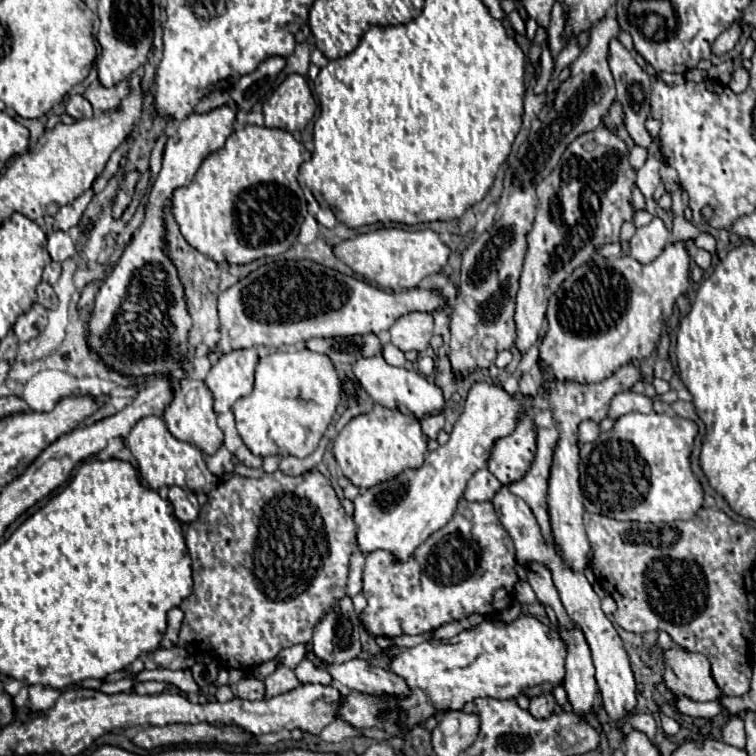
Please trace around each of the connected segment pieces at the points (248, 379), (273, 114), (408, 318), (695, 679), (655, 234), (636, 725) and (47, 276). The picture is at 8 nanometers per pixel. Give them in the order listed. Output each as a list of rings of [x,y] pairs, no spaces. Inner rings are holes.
[[[255,347],[223,353],[205,377],[215,397],[215,413],[229,411],[233,403],[253,391],[253,371],[259,363]]]
[[[291,73],[263,105],[265,127],[277,127],[291,133],[303,131],[313,119],[315,109],[317,103],[307,79],[299,73]]]
[[[407,313],[399,317],[389,329],[391,343],[401,351],[425,351],[433,335],[433,315],[429,313]]]
[[[683,647],[663,651],[663,681],[675,695],[687,695],[695,701],[715,701],[721,697],[711,679],[711,665],[705,655],[691,653]]]
[[[655,217],[649,225],[635,231],[633,239],[629,241],[631,257],[637,259],[639,263],[651,263],[667,247],[667,239],[669,239],[667,227],[663,225],[661,219]]]
[[[633,713],[627,723],[629,723],[629,727],[633,727],[633,729],[639,729],[639,731],[643,729],[645,735],[647,735],[651,741],[655,741],[655,729],[657,729],[657,725],[655,725],[655,719],[653,719],[651,715]]]
[[[49,263],[47,267],[45,267],[45,271],[43,271],[43,279],[47,281],[47,283],[51,283],[51,285],[55,285],[57,281],[59,281],[59,275],[61,275],[61,265],[59,263]]]

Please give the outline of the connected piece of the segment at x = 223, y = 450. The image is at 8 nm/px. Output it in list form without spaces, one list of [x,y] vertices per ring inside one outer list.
[[[221,445],[213,455],[205,455],[203,459],[207,459],[209,471],[217,477],[221,477],[225,473],[233,473],[233,455],[229,453],[229,449],[225,445]]]

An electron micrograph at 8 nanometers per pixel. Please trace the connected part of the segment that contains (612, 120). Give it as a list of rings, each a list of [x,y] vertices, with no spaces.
[[[615,103],[615,107],[611,107],[611,111],[609,111],[609,115],[607,115],[607,119],[605,119],[605,125],[607,127],[619,127],[623,123],[623,111],[621,111],[621,105],[619,103]]]

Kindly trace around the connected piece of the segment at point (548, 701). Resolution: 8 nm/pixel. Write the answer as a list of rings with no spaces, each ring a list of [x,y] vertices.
[[[543,693],[543,695],[533,697],[531,705],[529,705],[529,713],[537,719],[551,715],[553,709],[555,709],[555,697],[551,693]]]

